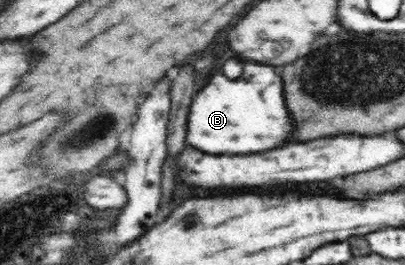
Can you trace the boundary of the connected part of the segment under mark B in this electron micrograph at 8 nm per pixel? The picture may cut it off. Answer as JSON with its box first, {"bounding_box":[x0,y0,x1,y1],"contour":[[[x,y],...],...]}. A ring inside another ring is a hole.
{"bounding_box":[187,63,292,155],"contour":[[[249,63],[237,79],[213,75],[193,97],[187,117],[187,143],[213,155],[245,155],[275,149],[285,145],[283,135],[292,129],[292,120],[283,105],[283,82],[273,66]]]}

